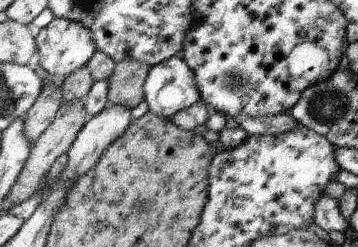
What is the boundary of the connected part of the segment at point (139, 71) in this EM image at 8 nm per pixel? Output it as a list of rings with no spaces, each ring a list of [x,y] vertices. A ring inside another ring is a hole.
[[[136,61],[115,64],[108,80],[107,100],[109,104],[135,109],[145,100],[143,87],[146,85],[150,67]]]

